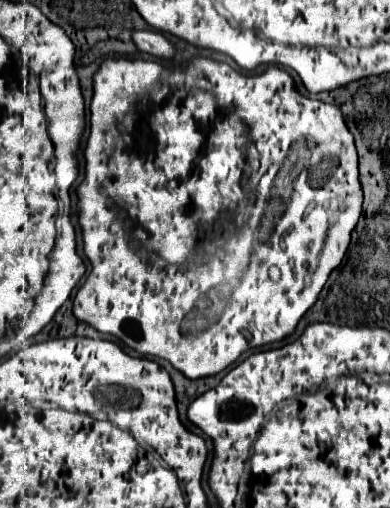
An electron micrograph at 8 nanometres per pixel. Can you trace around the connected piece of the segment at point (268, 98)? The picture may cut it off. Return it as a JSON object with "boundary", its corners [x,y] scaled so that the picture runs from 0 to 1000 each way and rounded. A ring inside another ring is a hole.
{"boundary":[[[521,110],[500,112],[477,126],[472,138],[451,138],[441,146],[431,146],[423,134],[397,120],[336,118],[323,112],[277,114],[256,126],[236,157],[241,157],[241,185],[231,201],[231,268],[215,291],[221,346],[205,370],[195,374],[200,437],[210,449],[215,500],[231,512],[236,531],[221,543],[221,555],[210,559],[210,567],[195,575],[185,618],[205,634],[221,634],[226,642],[236,642],[241,650],[308,665],[323,681],[333,681],[338,689],[359,697],[374,697],[374,701],[385,697],[385,701],[431,709],[451,728],[462,728],[487,748],[554,740],[559,732],[600,717],[615,705],[615,697],[631,693],[636,685],[682,681],[744,661],[759,638],[769,634],[769,626],[815,591],[821,571],[831,567],[846,535],[872,524],[897,480],[897,461],[913,449],[918,429],[928,421],[918,303],[908,287],[908,268],[892,256],[872,213],[862,205],[836,205],[836,201],[774,189],[759,177],[749,150],[708,130],[692,130],[656,150],[626,150],[626,144],[595,136],[579,124]],[[354,217],[359,217],[359,303],[349,303],[349,220]],[[723,331],[728,331],[728,346],[723,346],[728,374],[708,370],[708,413],[718,413],[708,425],[708,449],[697,453],[697,461],[682,461],[682,469],[672,469],[672,433],[692,409],[692,398],[703,394],[703,354]]]}

